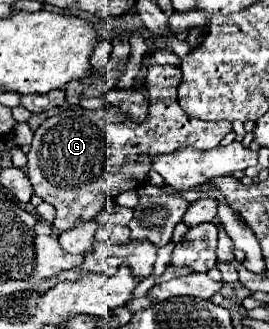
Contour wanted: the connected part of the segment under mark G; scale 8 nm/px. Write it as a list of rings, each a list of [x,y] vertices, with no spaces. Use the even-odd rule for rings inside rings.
[[[152,65],[148,67],[148,75],[146,75],[146,91],[148,91],[148,101],[150,101],[150,113],[148,113],[148,121],[146,123],[132,123],[126,121],[124,115],[120,113],[118,107],[108,107],[108,109],[98,109],[98,111],[88,111],[88,109],[68,109],[62,111],[54,117],[48,117],[34,133],[30,151],[28,151],[28,179],[34,187],[34,193],[40,195],[46,203],[56,207],[56,219],[54,219],[54,227],[60,231],[72,229],[76,225],[76,221],[90,221],[94,219],[106,205],[112,205],[114,199],[122,193],[130,189],[130,181],[134,185],[140,185],[150,167],[150,157],[154,155],[164,155],[164,153],[172,153],[180,147],[196,147],[196,149],[212,149],[216,145],[220,145],[220,141],[232,131],[232,123],[230,121],[214,121],[214,123],[204,123],[204,121],[196,121],[192,117],[188,117],[180,105],[178,105],[178,97],[176,97],[176,89],[180,83],[180,67],[176,65]]]

